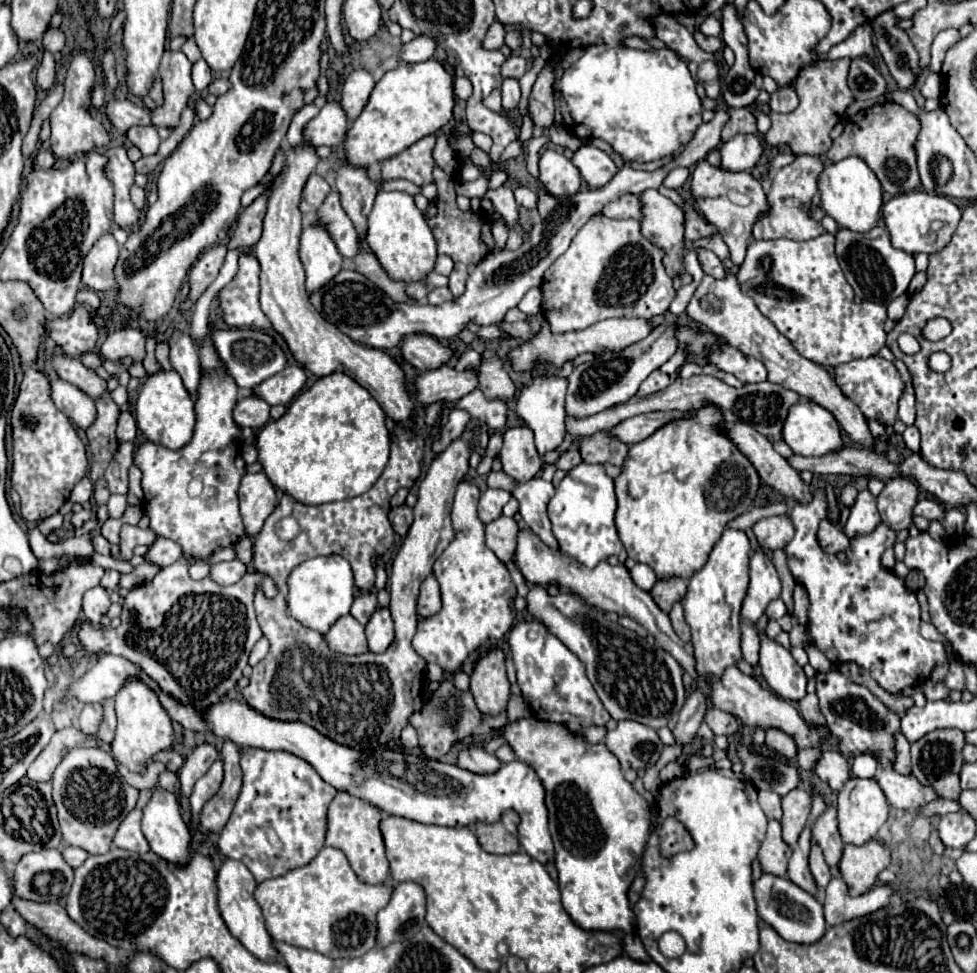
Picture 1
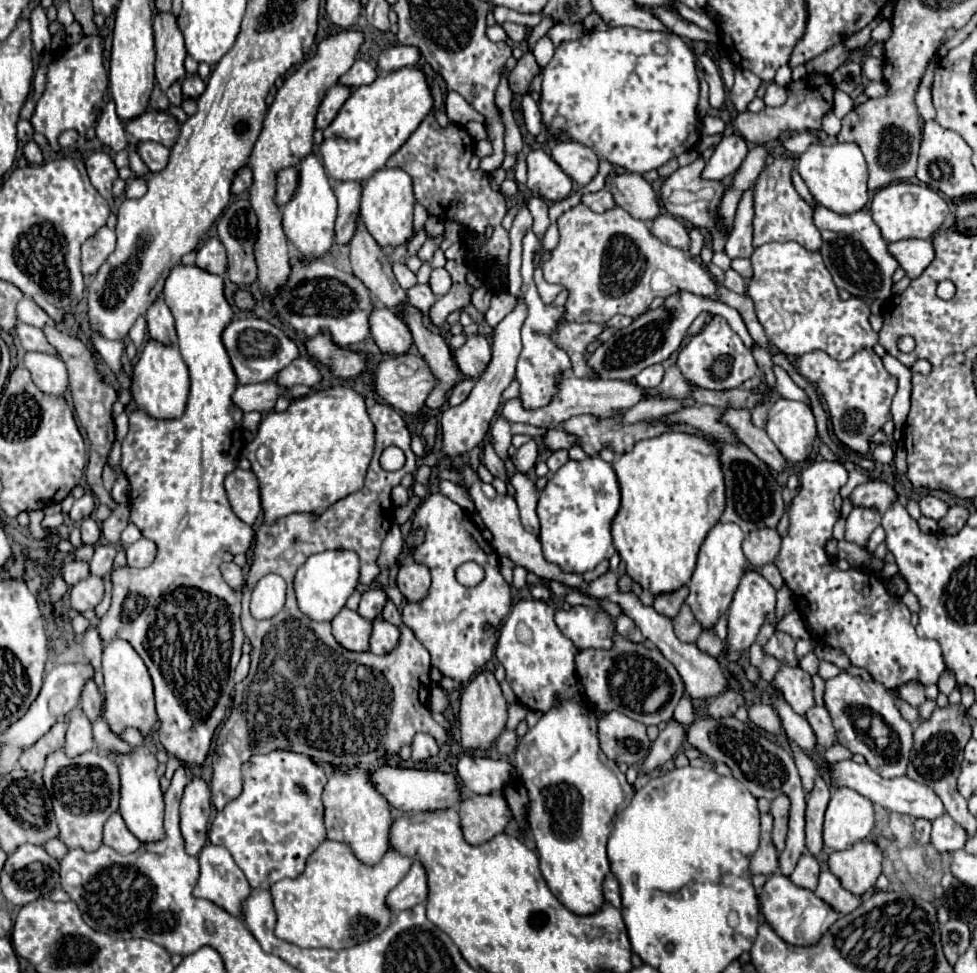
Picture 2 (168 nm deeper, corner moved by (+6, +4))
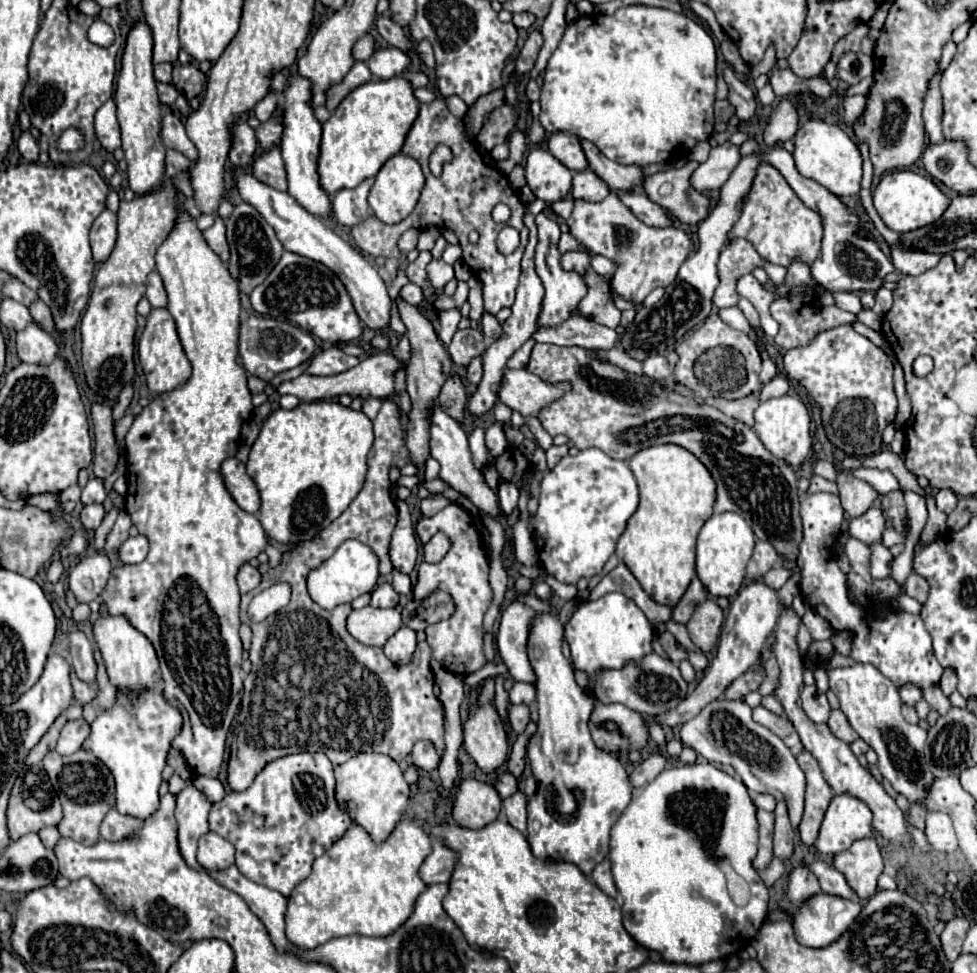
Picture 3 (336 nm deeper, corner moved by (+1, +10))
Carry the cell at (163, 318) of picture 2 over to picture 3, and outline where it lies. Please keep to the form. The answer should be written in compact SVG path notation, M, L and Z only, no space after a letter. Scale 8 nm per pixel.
M154 270L148 274L148 286L146 286L146 298L154 308L164 308L166 306L166 290L162 286L160 274Z

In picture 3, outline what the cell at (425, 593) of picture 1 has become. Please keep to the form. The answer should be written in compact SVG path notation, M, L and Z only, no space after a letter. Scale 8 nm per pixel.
M400 500L396 506L398 506L398 524L390 538L388 556L396 570L400 570L402 574L410 574L418 558L418 540L416 540L414 524L410 520L410 510L406 502Z

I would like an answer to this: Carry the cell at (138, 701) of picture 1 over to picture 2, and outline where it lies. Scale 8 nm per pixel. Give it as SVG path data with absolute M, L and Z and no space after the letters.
M113 640L103 650L103 676L105 676L105 720L113 734L127 728L137 728L143 734L155 730L157 712L153 702L153 684L141 656L125 640Z

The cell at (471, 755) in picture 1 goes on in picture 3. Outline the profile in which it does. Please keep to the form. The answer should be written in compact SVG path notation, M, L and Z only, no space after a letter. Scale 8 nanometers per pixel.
M504 772L500 776L500 780L496 782L496 790L498 790L498 794L502 798L508 798L508 796L512 796L512 794L518 792L518 780L510 772Z

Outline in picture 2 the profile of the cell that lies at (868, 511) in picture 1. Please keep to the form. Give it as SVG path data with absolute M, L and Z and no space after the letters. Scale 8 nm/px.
M855 506L845 522L845 540L865 546L871 532L881 524L881 516L871 508Z

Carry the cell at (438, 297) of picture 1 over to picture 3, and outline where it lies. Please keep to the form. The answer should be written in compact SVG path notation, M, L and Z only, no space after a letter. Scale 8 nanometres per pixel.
M406 284L406 286L402 286L402 290L400 290L400 298L402 298L404 302L412 304L412 306L420 306L420 302L422 302L422 290L420 290L416 284Z

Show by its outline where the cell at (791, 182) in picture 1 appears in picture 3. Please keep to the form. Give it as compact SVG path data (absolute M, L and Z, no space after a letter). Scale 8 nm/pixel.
M760 164L744 198L740 218L732 226L726 242L736 238L746 238L756 248L756 252L772 264L788 268L796 258L804 264L810 264L810 260L818 256L818 244L822 240L822 218L796 196L796 192L774 166Z

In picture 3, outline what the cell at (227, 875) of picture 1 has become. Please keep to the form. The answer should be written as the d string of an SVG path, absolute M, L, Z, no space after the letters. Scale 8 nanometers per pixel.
M206 832L198 840L198 862L210 870L228 868L234 864L234 846L216 832Z

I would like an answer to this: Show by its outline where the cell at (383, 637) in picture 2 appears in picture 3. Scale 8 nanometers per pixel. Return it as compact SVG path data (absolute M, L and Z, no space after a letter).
M402 626L384 646L386 656L394 664L408 664L416 650L416 632L408 626Z

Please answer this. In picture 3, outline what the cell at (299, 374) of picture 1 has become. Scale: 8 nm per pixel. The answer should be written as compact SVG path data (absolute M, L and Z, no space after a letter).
M332 346L332 348L326 348L320 354L316 354L316 358L312 360L312 364L308 366L306 372L316 374L316 376L332 376L332 374L340 374L340 372L350 370L358 362L360 362L358 358L348 356L340 348Z

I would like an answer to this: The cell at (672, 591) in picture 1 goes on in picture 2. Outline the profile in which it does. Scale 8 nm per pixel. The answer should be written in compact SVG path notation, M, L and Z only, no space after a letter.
M681 586L679 590L673 590L673 592L669 592L669 594L659 594L659 596L655 596L653 608L655 608L657 612L669 616L669 618L675 618L677 610L681 608L681 604L685 602L685 598L687 598L687 594L689 594L687 590L689 590L687 586Z

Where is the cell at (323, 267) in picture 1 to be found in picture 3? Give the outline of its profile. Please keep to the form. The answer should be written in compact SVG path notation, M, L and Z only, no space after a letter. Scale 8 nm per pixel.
M300 74L288 76L288 86L282 92L282 138L280 138L280 148L282 148L282 158L286 164L286 174L288 174L288 192L302 204L308 212L314 212L314 216L328 216L332 210L330 198L322 188L318 188L318 172L314 172L314 160L318 160L318 140L322 138L322 124L314 116L314 106L312 106L312 82Z

